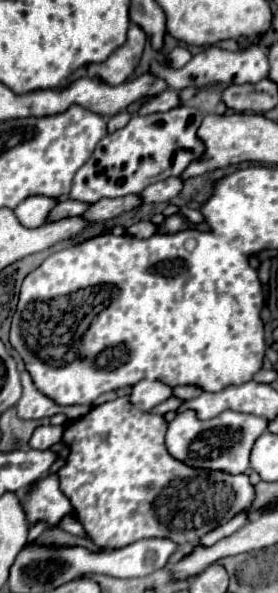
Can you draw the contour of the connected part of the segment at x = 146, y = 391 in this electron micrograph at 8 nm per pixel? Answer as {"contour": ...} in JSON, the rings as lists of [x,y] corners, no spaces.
{"contour":[[[145,379],[145,381],[137,383],[131,391],[133,403],[143,411],[149,411],[149,409],[157,407],[159,403],[167,401],[171,395],[173,395],[173,387],[169,387],[167,383],[163,383],[159,379],[153,379],[153,381]]]}

